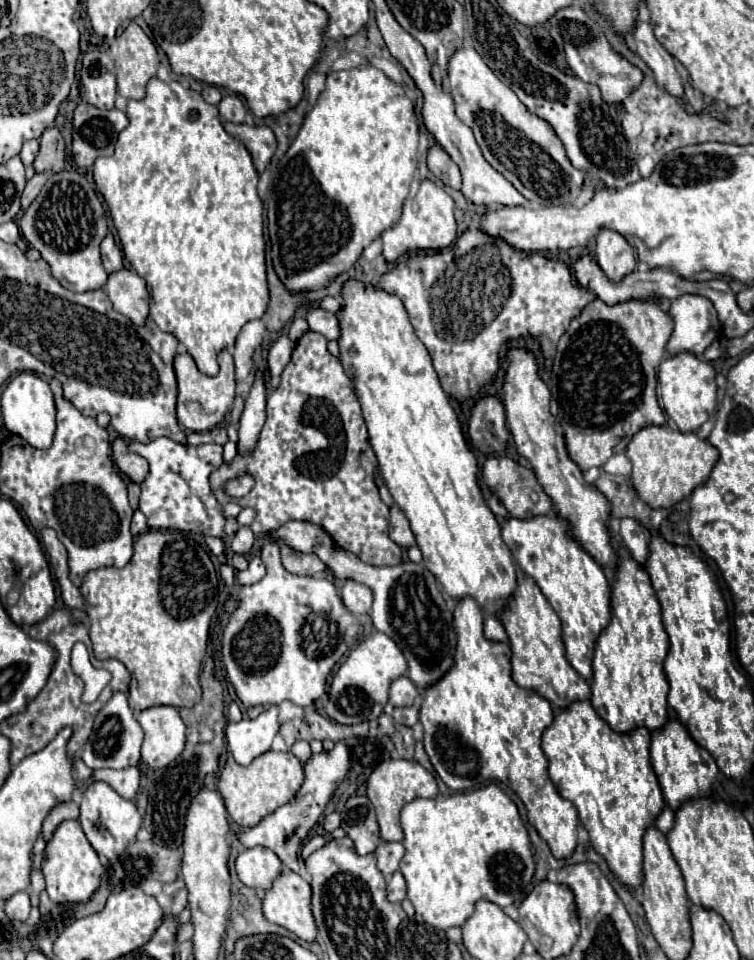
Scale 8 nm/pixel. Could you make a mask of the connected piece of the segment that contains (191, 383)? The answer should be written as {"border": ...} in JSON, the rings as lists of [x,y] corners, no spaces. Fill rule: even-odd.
{"border":[[[229,351],[219,353],[219,367],[221,371],[215,377],[209,377],[197,369],[189,353],[175,357],[175,373],[179,383],[177,419],[179,419],[179,425],[183,425],[185,429],[209,431],[227,417],[229,407],[233,405],[233,399],[235,399],[235,367],[233,367],[233,357]]]}

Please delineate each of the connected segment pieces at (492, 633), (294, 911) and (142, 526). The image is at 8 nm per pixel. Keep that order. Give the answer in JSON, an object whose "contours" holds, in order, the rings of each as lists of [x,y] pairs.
{"contours":[[[[487,617],[485,619],[485,637],[489,641],[501,641],[501,643],[505,643],[509,639],[505,627],[499,621],[499,617]]],[[[283,869],[263,897],[267,921],[285,927],[305,941],[315,941],[317,929],[311,913],[311,885],[291,869]]],[[[137,509],[135,515],[133,515],[133,521],[131,521],[131,533],[133,535],[139,535],[139,533],[145,533],[149,527],[147,527],[147,517]]]]}

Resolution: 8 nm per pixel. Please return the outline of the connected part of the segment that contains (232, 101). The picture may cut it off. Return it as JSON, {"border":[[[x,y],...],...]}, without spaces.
{"border":[[[227,95],[223,97],[223,101],[219,103],[219,113],[221,113],[221,121],[231,121],[231,123],[243,123],[245,121],[245,105],[237,95]]]}

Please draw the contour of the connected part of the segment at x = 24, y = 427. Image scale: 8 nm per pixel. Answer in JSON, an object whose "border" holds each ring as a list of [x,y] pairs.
{"border":[[[23,371],[7,383],[1,395],[1,415],[5,429],[21,435],[29,445],[37,449],[47,449],[47,445],[51,445],[51,437],[55,435],[55,403],[49,383],[37,377],[37,373]]]}

